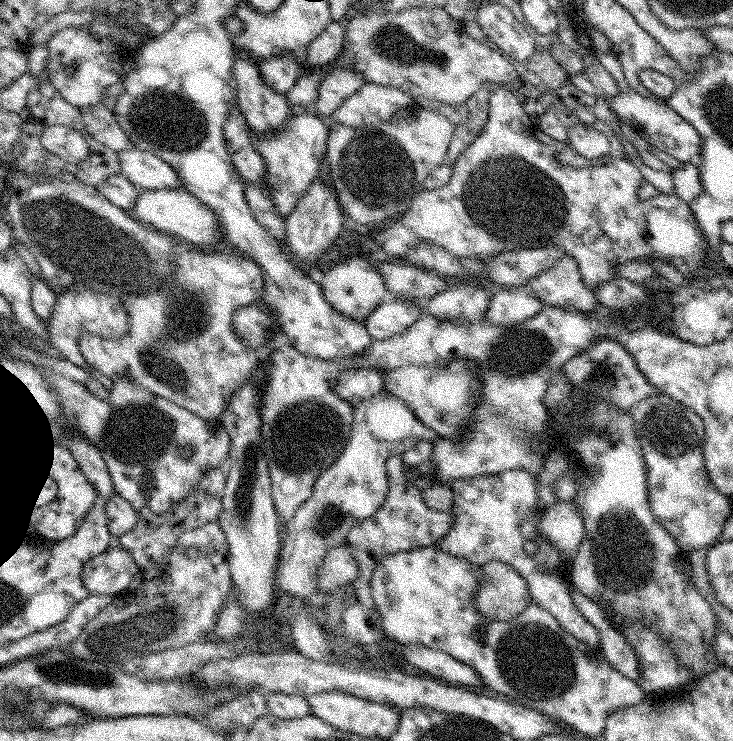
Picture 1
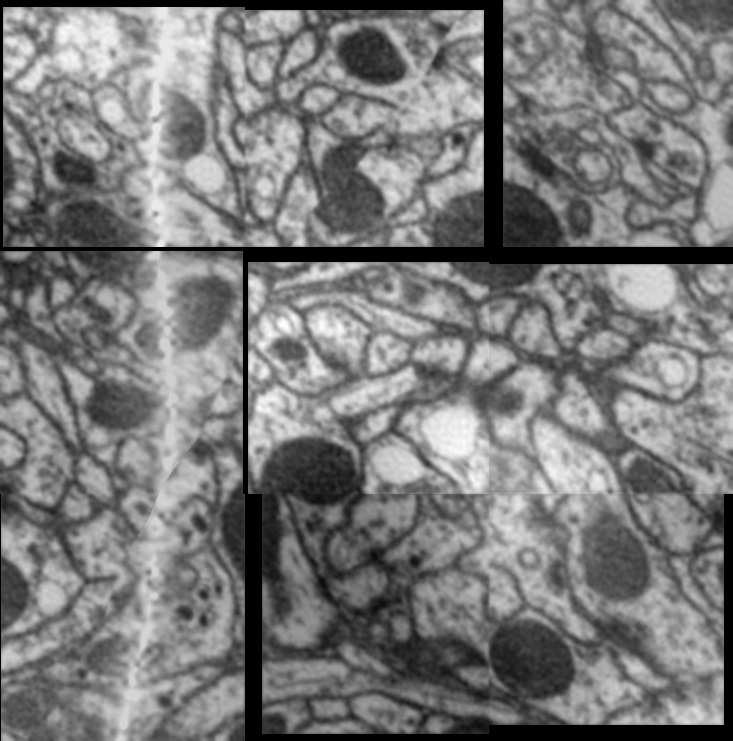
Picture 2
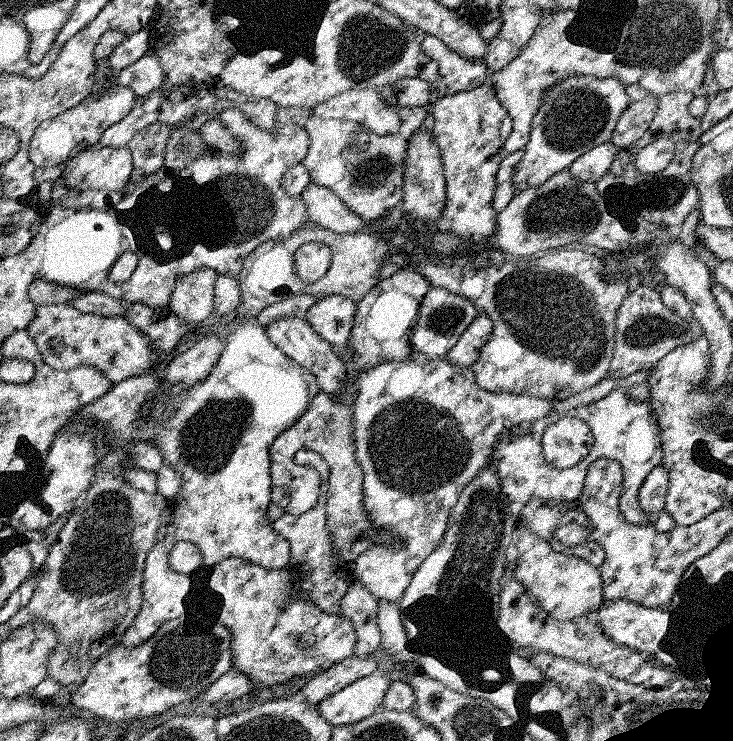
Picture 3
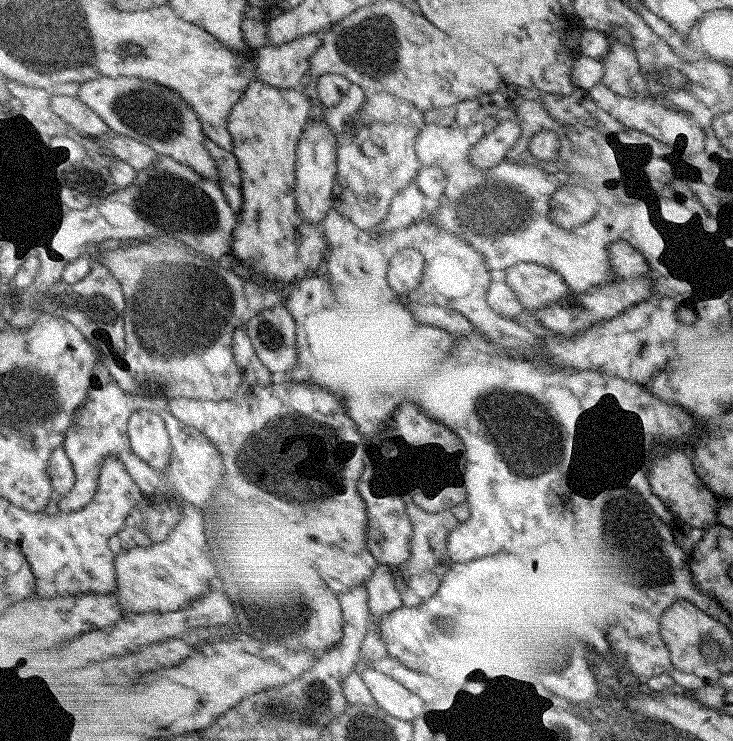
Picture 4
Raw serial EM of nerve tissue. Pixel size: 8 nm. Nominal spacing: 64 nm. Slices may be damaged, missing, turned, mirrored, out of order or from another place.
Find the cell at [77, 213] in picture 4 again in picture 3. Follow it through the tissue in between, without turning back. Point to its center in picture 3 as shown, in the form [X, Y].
[563, 211]

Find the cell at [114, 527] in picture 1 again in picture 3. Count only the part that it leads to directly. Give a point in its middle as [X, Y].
[652, 497]

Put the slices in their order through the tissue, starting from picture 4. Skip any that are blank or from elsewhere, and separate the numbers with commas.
4, 3, 2, 1

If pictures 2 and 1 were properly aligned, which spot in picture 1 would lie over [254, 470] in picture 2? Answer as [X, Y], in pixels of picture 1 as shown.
[259, 428]

